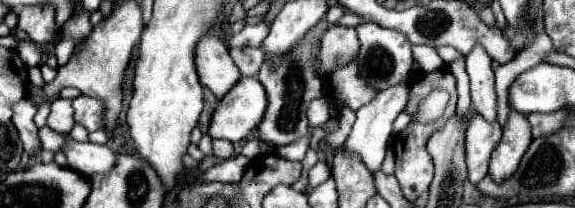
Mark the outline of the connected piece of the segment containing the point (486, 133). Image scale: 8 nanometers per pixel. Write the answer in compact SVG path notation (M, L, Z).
M474 115L466 131L466 163L468 179L478 185L488 175L488 161L496 143L502 137L502 127L498 123L488 123L480 115Z

